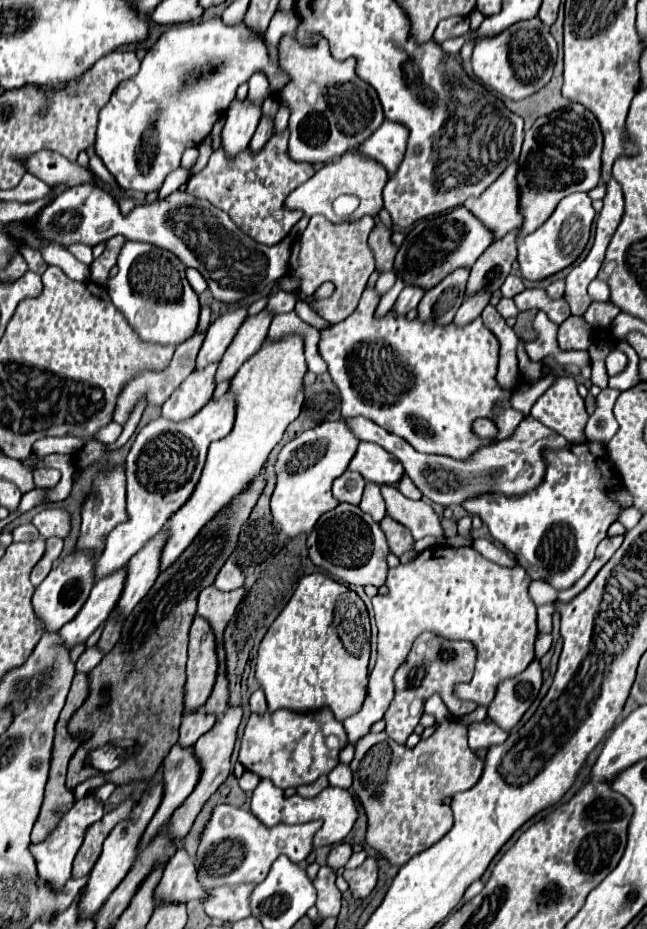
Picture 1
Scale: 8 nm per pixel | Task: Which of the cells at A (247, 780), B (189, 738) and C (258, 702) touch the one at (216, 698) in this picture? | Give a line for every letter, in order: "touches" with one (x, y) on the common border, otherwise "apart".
A: apart
B: touches (208, 712)
C: apart

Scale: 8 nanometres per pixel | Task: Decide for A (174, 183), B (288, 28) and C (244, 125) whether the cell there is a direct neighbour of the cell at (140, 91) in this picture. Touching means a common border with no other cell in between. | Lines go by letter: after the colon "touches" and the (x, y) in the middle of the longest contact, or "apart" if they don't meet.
A: touches (167, 175)
B: touches (268, 41)
C: touches (229, 105)

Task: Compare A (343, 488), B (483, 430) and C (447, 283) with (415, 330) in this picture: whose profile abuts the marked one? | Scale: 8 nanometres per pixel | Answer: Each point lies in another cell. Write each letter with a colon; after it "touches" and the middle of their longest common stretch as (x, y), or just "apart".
A: apart
B: touches (482, 436)
C: touches (435, 321)

